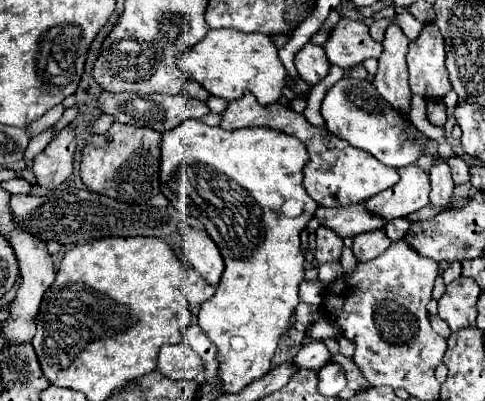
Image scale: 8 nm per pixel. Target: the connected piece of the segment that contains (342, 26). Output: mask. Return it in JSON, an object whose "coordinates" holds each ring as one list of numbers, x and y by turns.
{"coordinates":[[340,18,328,32,328,40,322,44,330,64,344,70,362,64,366,58,378,58,382,54,382,44,372,40,364,20]]}

